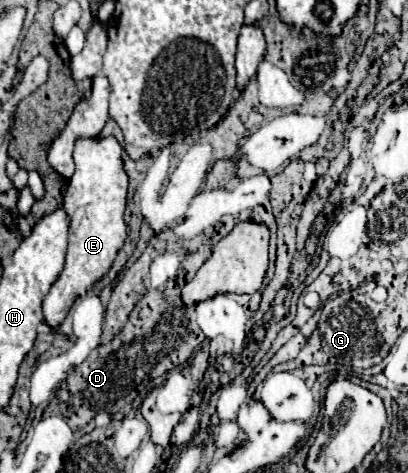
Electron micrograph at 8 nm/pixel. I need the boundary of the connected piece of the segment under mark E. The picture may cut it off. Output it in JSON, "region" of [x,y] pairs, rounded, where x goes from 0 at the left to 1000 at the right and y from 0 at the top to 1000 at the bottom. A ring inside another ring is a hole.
{"region":[[[235,288],[235,296],[196,292],[181,304],[186,364],[167,385],[167,402],[152,427],[172,461],[167,537],[137,600],[127,600],[123,617],[108,630],[108,672],[127,693],[152,685],[176,638],[270,571],[284,533],[309,507],[304,440],[314,406],[314,368],[304,359],[294,326],[299,309],[279,288]]]}

